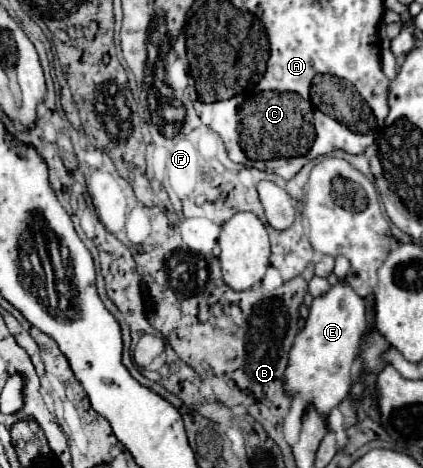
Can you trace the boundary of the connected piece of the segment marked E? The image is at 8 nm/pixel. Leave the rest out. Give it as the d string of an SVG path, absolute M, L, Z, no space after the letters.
M345 281L333 285L327 293L313 299L309 319L293 341L289 367L285 373L287 391L301 393L307 405L315 405L321 415L337 407L351 387L351 369L359 357L361 339L365 333L365 301Z

